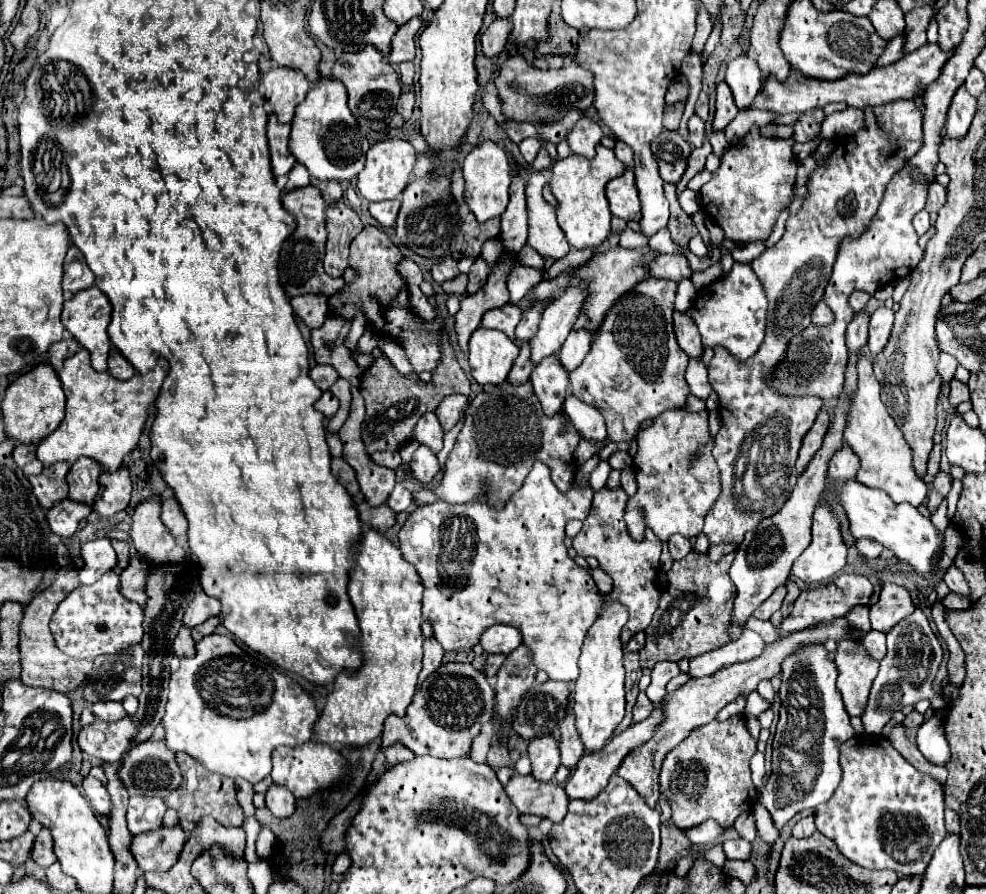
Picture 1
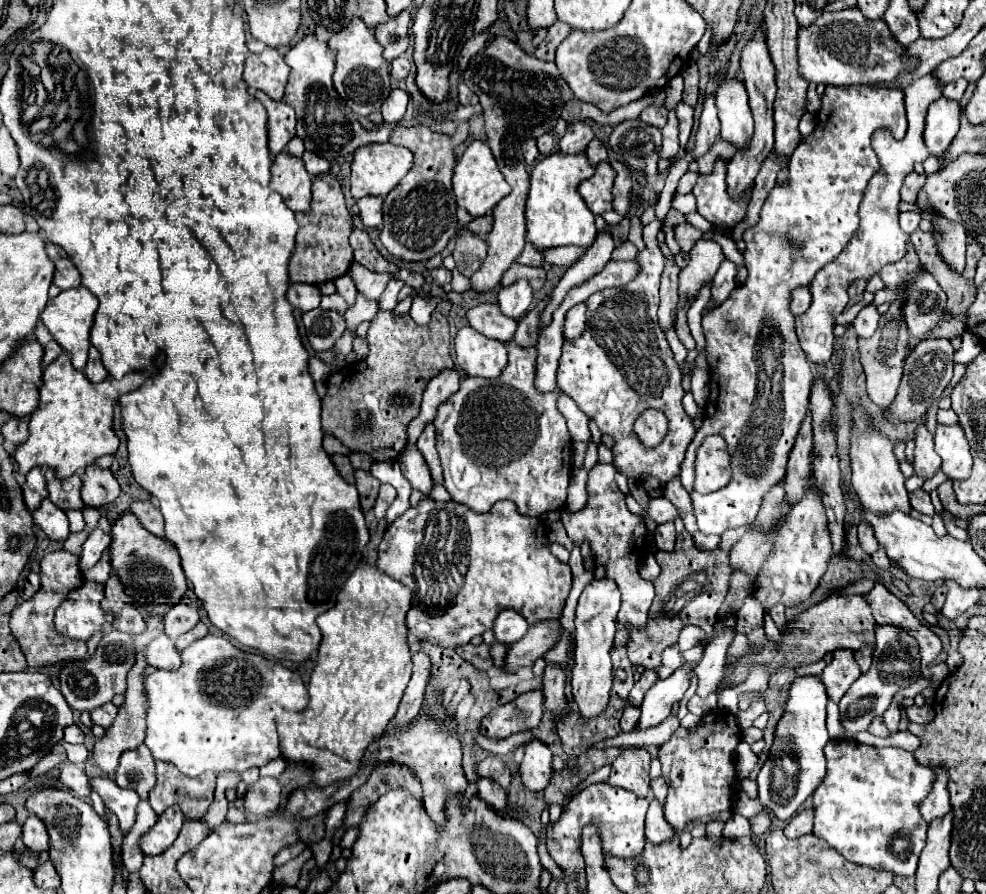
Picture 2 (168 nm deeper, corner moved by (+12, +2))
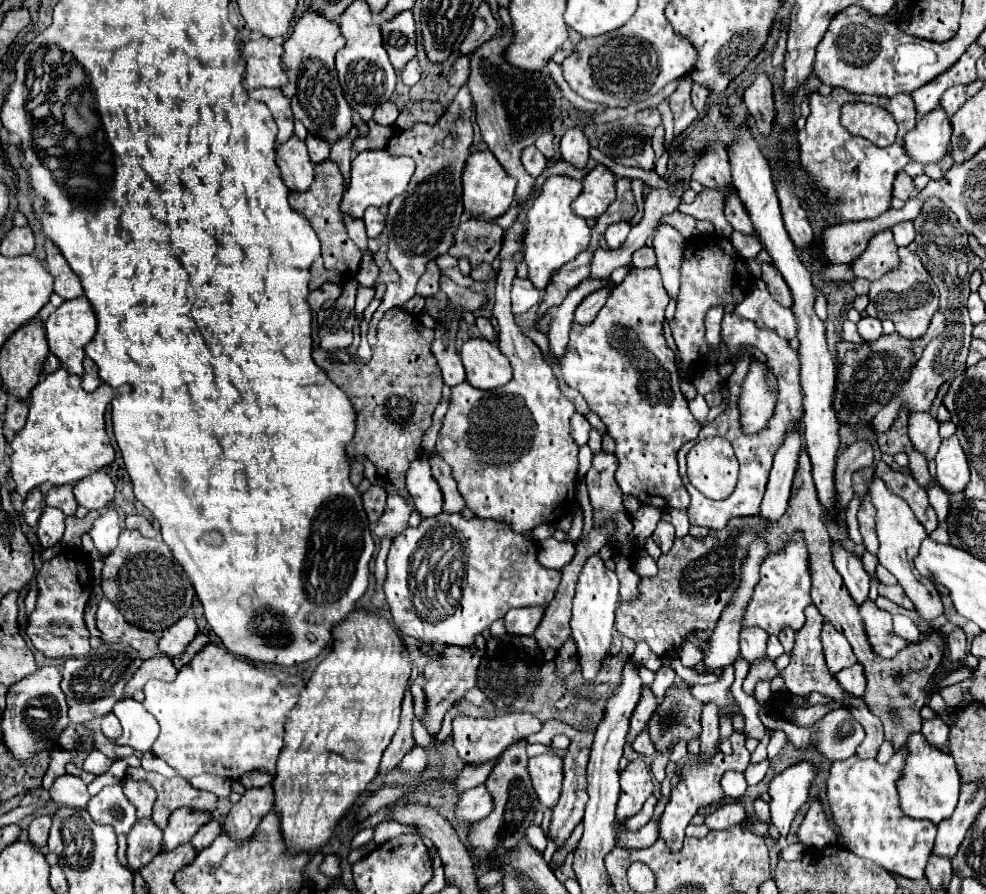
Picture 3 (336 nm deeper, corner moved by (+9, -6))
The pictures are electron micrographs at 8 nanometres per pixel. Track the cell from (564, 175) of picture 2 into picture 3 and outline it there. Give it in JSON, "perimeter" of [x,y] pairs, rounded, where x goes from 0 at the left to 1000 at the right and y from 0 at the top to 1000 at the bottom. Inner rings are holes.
{"perimeter":[[[559,197],[534,237],[534,262],[530,284],[537,298],[537,311],[547,324],[555,322],[559,309],[597,275],[599,255],[589,242],[581,239],[579,235],[579,226],[583,224],[583,219],[587,219],[589,210],[589,201],[581,201],[575,197]]]}

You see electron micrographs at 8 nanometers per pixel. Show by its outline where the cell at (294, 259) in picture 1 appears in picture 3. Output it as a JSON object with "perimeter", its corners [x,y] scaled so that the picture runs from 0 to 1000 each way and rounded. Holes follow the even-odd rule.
{"perimeter":[[[299,150],[281,163],[281,183],[285,188],[285,199],[293,213],[309,215],[319,195],[319,186],[315,183],[311,163]]]}

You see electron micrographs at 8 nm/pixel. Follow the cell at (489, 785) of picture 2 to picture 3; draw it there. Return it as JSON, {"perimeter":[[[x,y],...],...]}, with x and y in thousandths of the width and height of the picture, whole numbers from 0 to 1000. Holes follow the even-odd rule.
{"perimeter":[[[488,877],[466,890],[466,897],[461,902],[461,913],[468,919],[484,919],[492,915],[498,906],[500,906],[500,893]]]}

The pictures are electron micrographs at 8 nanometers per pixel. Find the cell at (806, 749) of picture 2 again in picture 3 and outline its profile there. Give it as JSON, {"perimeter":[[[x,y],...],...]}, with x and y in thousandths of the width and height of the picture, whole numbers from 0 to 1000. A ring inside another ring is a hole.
{"perimeter":[[[812,852],[800,857],[796,864],[792,864],[782,872],[780,877],[782,917],[792,931],[792,935],[800,933],[800,924],[808,906],[816,899],[820,890],[825,870],[827,870],[827,859],[820,852]]]}

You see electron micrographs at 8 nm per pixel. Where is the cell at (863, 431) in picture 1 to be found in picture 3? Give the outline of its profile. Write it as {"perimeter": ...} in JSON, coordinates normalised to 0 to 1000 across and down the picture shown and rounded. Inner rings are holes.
{"perimeter":[[[891,535],[881,537],[881,550],[885,555],[885,566],[889,568],[887,582],[889,582],[889,600],[891,600],[891,609],[894,609],[891,617],[889,617],[891,631],[896,631],[910,647],[910,651],[916,655],[918,664],[924,669],[928,685],[934,691],[928,696],[932,707],[942,709],[946,705],[944,694],[956,687],[956,673],[954,673],[954,667],[952,667],[948,653],[944,649],[940,649],[938,644],[934,644],[926,631],[926,624],[932,620],[932,611],[940,600],[938,591],[932,586],[932,582],[924,573],[922,564],[916,562],[912,555],[906,555],[900,548],[900,544],[896,541],[896,537],[891,537]]]}

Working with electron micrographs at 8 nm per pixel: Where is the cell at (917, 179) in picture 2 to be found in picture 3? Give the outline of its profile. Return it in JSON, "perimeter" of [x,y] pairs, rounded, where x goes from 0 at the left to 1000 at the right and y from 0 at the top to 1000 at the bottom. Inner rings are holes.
{"perimeter":[[[912,192],[912,197],[908,197],[908,204],[906,204],[906,219],[912,224],[920,224],[924,213],[926,213],[924,197],[920,197],[918,192]]]}

